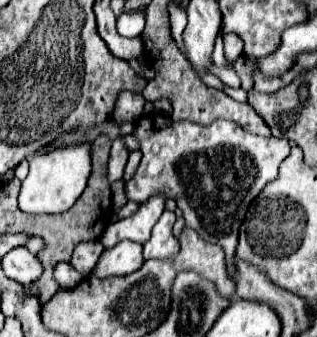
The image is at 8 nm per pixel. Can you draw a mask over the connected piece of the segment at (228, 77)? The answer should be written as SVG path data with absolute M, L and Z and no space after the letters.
M213 66L213 70L209 70L209 72L211 72L211 74L217 74L227 86L231 86L231 88L241 88L241 80L239 80L239 76L237 76L233 70Z

